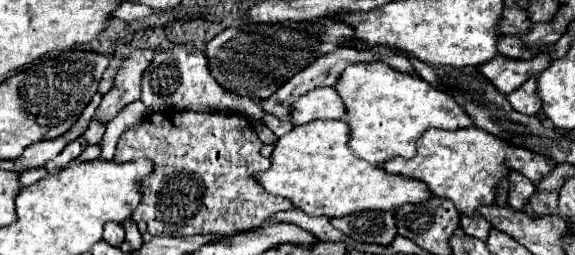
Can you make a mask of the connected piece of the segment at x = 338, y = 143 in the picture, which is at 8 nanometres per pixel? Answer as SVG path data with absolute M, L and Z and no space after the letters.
M313 121L301 127L293 127L291 133L277 139L273 153L271 153L271 167L265 173L257 173L255 181L267 193L289 199L293 207L301 209L309 217L345 217L355 211L367 211L367 209L381 209L389 211L395 207L401 207L405 203L419 203L427 201L427 189L419 185L419 181L403 181L403 177L387 177L383 169L377 165L367 165L365 161L359 161L357 157L351 157L351 151L347 149L347 123L345 121Z

